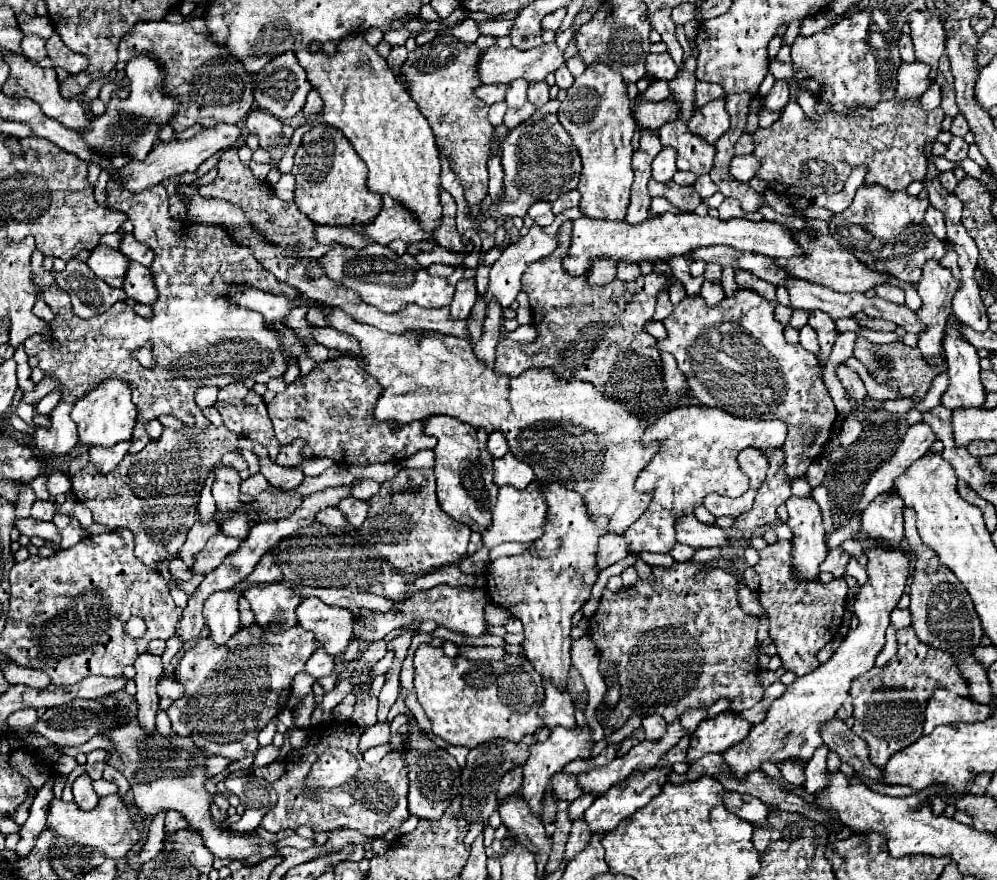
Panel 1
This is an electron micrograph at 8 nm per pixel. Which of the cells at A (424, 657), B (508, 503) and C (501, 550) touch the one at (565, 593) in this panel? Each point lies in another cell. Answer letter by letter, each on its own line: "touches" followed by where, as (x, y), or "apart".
A: touches (536, 671)
B: touches (545, 515)
C: touches (511, 555)

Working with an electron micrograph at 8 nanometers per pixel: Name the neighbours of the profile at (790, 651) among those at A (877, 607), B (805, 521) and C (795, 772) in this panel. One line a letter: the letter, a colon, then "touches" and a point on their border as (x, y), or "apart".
A: touches (810, 672)
B: touches (790, 569)
C: apart

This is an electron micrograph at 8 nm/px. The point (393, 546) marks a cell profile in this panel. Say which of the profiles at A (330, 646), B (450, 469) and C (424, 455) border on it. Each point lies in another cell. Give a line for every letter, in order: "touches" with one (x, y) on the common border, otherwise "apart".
A: apart
B: touches (442, 508)
C: touches (416, 469)

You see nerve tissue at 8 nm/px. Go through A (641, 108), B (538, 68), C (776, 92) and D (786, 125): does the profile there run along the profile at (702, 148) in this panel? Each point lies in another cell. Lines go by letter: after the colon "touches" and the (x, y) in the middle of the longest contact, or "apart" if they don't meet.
A: touches (668, 122)
B: apart
C: apart
D: apart

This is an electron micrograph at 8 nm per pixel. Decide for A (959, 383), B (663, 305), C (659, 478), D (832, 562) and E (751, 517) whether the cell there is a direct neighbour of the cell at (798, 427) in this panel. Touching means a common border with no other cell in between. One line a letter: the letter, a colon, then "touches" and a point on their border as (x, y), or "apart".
A: apart
B: touches (670, 313)
C: touches (752, 418)
D: apart
E: touches (783, 467)

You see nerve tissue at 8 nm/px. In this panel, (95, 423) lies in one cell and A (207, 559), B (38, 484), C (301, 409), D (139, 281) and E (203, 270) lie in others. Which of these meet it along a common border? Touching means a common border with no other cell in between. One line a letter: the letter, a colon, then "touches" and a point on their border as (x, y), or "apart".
A: apart
B: apart
C: apart
D: apart
E: touches (131, 398)

